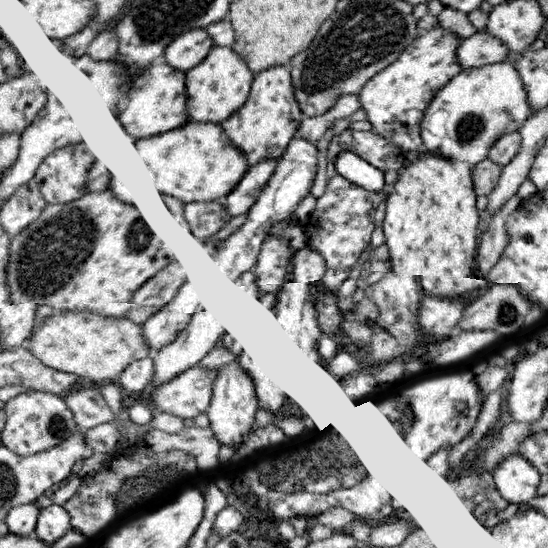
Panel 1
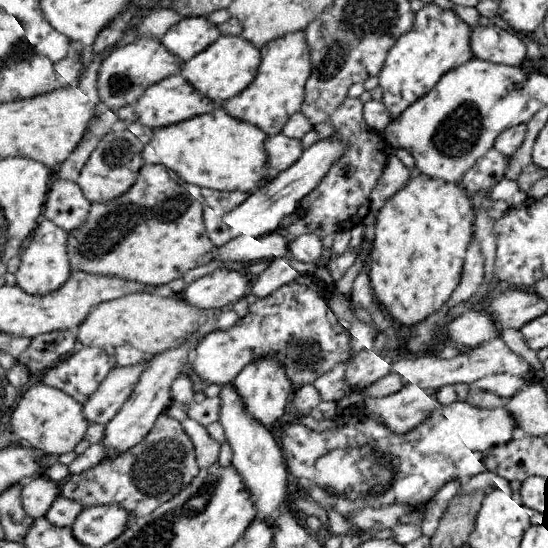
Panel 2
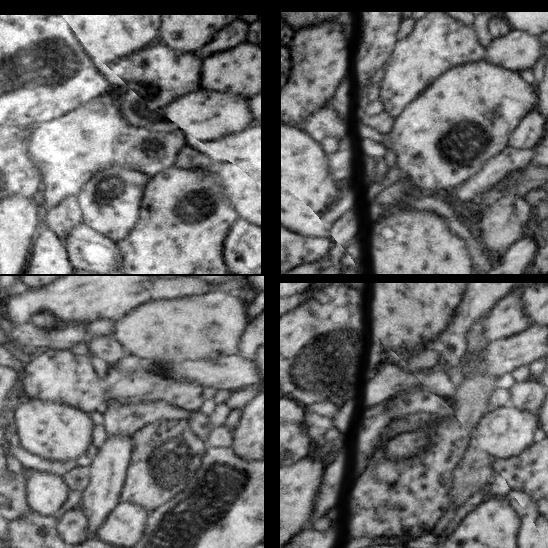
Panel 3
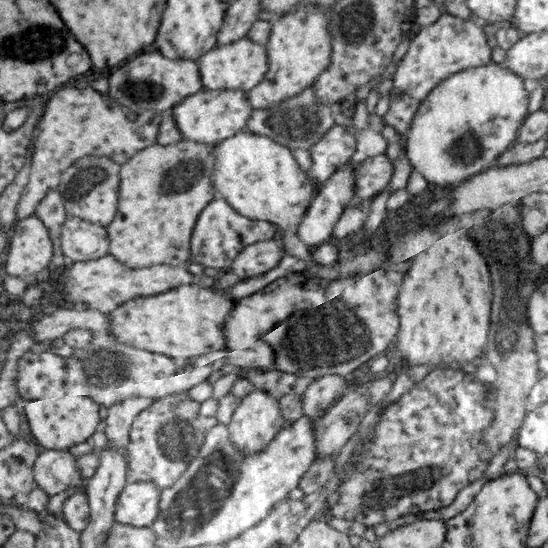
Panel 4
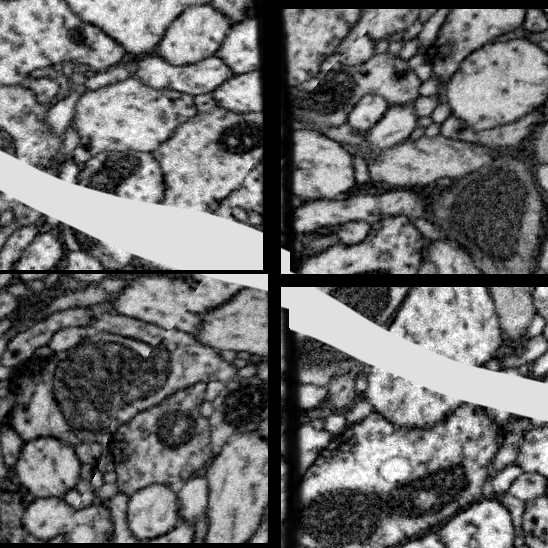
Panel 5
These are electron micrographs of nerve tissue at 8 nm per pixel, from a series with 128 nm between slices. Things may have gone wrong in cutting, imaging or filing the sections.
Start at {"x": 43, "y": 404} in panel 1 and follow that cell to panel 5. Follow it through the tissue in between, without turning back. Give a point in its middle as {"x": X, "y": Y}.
{"x": 48, "y": 469}

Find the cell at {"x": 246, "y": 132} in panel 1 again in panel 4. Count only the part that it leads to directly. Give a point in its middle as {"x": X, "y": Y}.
{"x": 301, "y": 48}

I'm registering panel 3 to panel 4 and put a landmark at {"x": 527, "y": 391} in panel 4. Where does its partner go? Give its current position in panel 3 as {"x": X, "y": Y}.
{"x": 496, "y": 395}

